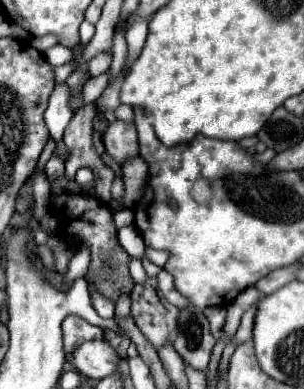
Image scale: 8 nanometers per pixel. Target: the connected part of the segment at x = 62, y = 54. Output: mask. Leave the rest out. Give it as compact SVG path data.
M55 45L55 47L51 47L51 49L45 51L45 57L47 57L47 61L53 67L69 63L73 59L71 55L73 55L73 51L67 47L63 47L63 45Z

